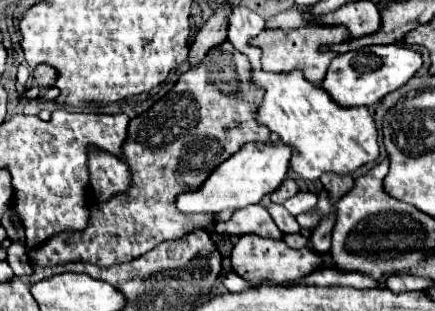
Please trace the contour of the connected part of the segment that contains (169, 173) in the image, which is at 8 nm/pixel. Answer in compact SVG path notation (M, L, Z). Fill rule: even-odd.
M223 42L211 50L197 70L189 70L179 78L171 94L131 120L127 146L123 146L127 166L133 174L131 190L109 202L97 202L87 230L49 238L43 246L29 252L31 260L39 266L67 262L113 266L131 262L165 240L183 238L195 224L197 228L213 224L215 214L197 216L195 222L193 216L175 208L175 198L183 192L197 190L245 142L269 140L271 132L255 118L263 94L263 88L251 82L249 58L235 50L231 42Z

